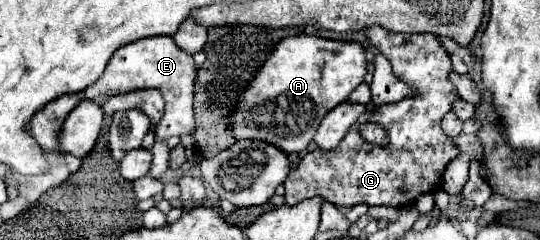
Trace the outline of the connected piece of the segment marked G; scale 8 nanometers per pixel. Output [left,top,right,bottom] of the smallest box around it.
[284,26,460,208]

